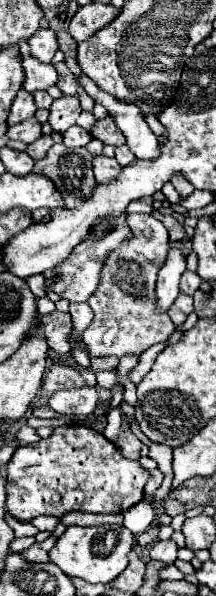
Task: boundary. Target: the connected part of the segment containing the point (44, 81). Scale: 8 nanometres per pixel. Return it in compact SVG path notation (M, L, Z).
M28 57L22 61L24 71L26 71L26 81L24 81L24 89L34 93L38 89L48 89L52 85L56 85L58 73L52 65L46 65L42 61L36 61L36 57Z

